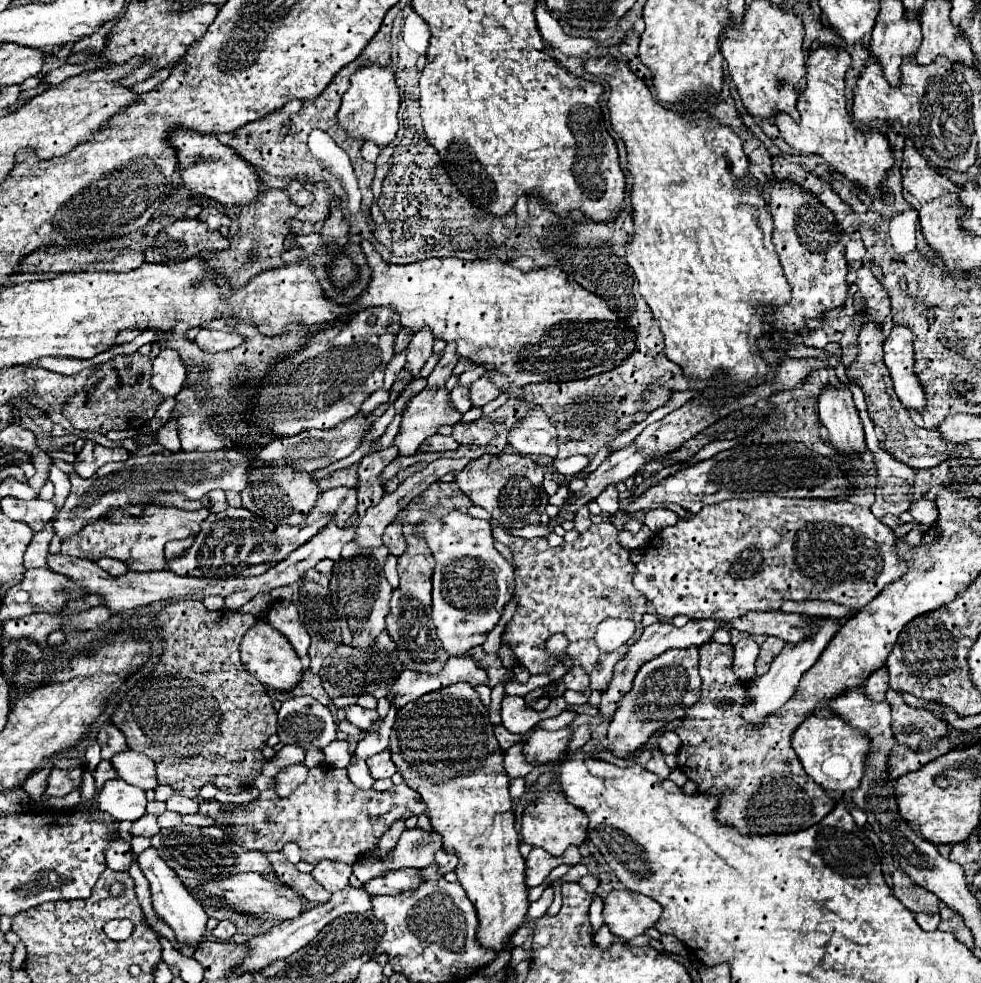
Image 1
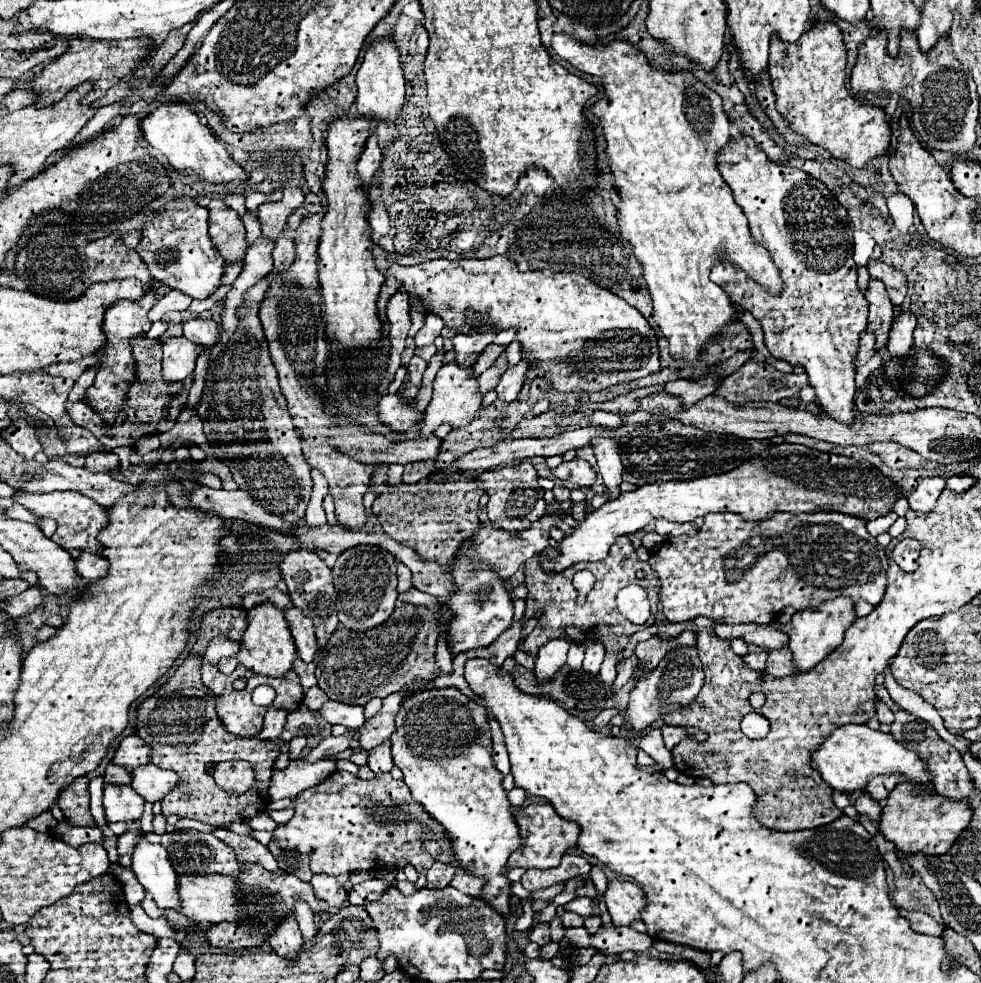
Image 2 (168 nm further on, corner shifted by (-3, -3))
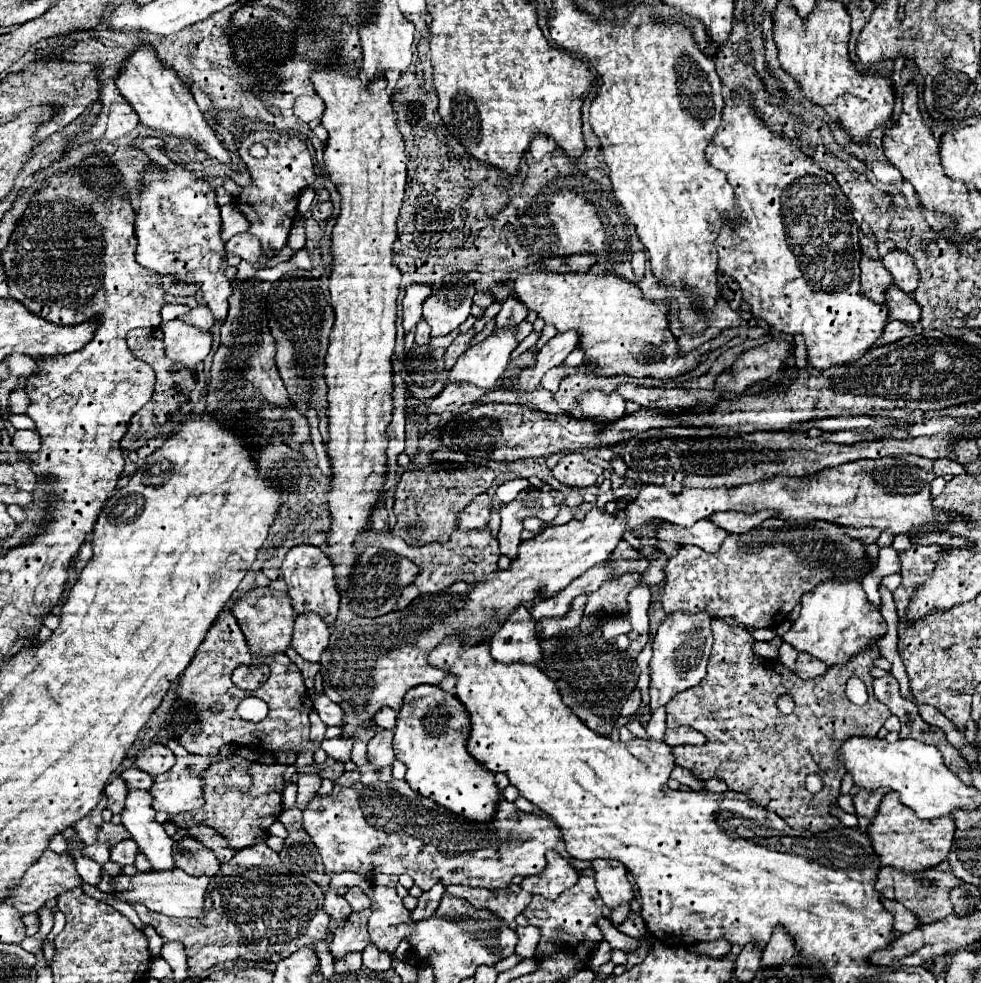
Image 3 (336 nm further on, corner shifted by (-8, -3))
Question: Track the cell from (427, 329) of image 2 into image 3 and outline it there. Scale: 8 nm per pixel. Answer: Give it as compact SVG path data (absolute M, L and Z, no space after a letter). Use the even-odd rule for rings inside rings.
M446 275L442 287L424 301L424 317L432 327L432 337L448 335L470 315L474 281L460 275Z

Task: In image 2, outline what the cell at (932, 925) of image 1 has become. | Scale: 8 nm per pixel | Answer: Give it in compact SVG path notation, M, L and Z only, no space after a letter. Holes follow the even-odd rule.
M901 911L901 915L905 915L913 929L917 929L919 933L925 933L925 935L941 935L945 925L937 923L933 917L929 917L927 913L909 913L909 911Z

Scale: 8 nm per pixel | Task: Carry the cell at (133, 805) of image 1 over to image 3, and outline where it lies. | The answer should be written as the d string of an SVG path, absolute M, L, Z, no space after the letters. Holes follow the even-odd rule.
M120 777L112 779L106 785L106 797L108 797L106 808L110 809L112 813L122 813L122 807L124 807L124 801L126 801L126 791L128 791L128 787Z

